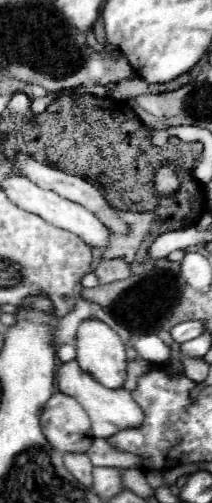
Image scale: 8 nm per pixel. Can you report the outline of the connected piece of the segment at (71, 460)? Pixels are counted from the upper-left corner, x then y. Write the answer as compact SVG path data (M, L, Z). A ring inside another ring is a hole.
M65 454L63 456L63 462L67 466L67 470L83 484L83 486L93 486L93 464L91 460L87 458L87 454Z

